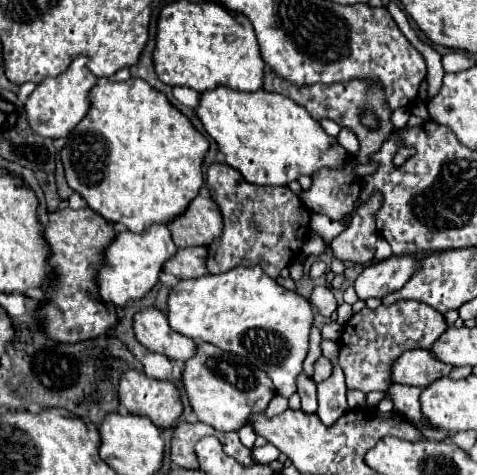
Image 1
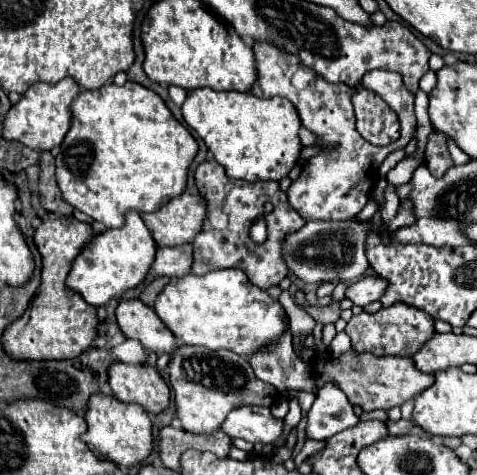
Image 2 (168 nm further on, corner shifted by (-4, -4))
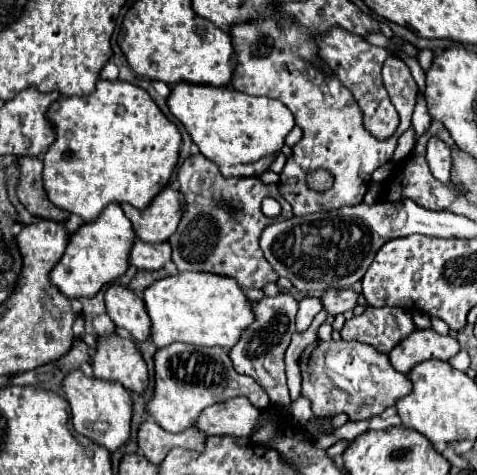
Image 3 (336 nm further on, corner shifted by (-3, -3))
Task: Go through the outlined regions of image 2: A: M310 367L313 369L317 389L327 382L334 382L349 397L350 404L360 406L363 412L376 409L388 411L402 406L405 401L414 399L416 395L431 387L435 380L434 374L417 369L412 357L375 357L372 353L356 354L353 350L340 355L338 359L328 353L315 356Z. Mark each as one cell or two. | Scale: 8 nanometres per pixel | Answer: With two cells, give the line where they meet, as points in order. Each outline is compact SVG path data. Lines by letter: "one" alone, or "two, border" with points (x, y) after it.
A: one

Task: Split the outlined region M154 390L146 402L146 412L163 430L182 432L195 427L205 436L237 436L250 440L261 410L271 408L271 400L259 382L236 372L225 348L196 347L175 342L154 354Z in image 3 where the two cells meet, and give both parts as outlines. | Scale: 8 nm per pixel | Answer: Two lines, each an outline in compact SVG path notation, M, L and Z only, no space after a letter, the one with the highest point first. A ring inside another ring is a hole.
M175 342L165 348L158 348L154 354L153 388L152 398L146 402L144 410L158 426L171 433L194 427L196 418L204 408L238 396L245 397L260 410L271 408L271 400L259 382L236 372L228 357L228 351L216 346L196 347Z
M238 396L204 408L194 427L205 436L231 435L246 441L250 440L260 414L260 409Z

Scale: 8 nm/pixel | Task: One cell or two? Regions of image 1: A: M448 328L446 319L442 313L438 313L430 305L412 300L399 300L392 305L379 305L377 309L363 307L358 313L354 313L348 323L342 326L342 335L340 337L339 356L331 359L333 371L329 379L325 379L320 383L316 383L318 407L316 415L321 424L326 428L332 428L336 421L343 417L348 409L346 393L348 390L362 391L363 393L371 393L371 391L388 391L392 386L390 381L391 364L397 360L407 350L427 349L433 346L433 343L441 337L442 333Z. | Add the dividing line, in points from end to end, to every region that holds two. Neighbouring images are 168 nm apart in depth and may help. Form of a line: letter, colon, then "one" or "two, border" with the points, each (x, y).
A: two, border (338, 358), (337, 360), (345, 378), (345, 385), (348, 389)

